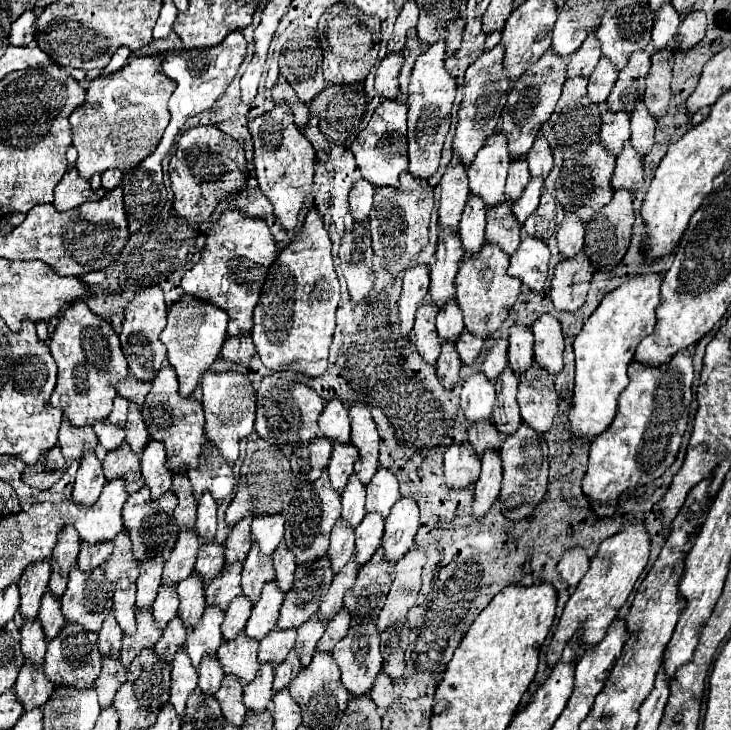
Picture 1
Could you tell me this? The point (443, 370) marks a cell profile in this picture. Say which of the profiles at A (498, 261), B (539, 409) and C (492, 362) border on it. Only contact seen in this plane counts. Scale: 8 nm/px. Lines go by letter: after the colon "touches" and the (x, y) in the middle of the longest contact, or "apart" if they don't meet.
A: apart
B: apart
C: apart

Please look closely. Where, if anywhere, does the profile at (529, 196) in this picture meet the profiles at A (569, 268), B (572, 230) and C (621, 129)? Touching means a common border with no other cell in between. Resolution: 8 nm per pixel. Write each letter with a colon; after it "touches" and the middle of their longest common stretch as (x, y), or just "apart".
A: apart
B: apart
C: apart

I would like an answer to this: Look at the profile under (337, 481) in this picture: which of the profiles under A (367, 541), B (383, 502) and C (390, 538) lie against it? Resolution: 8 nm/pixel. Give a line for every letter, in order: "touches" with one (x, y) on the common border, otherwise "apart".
A: apart
B: apart
C: apart

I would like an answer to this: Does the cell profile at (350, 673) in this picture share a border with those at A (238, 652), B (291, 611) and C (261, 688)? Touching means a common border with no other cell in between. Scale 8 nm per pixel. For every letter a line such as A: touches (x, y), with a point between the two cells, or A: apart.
A: apart
B: apart
C: apart

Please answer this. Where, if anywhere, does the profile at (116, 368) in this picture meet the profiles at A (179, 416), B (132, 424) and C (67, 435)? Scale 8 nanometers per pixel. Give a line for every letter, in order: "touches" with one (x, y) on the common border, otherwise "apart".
A: apart
B: apart
C: touches (75, 425)

